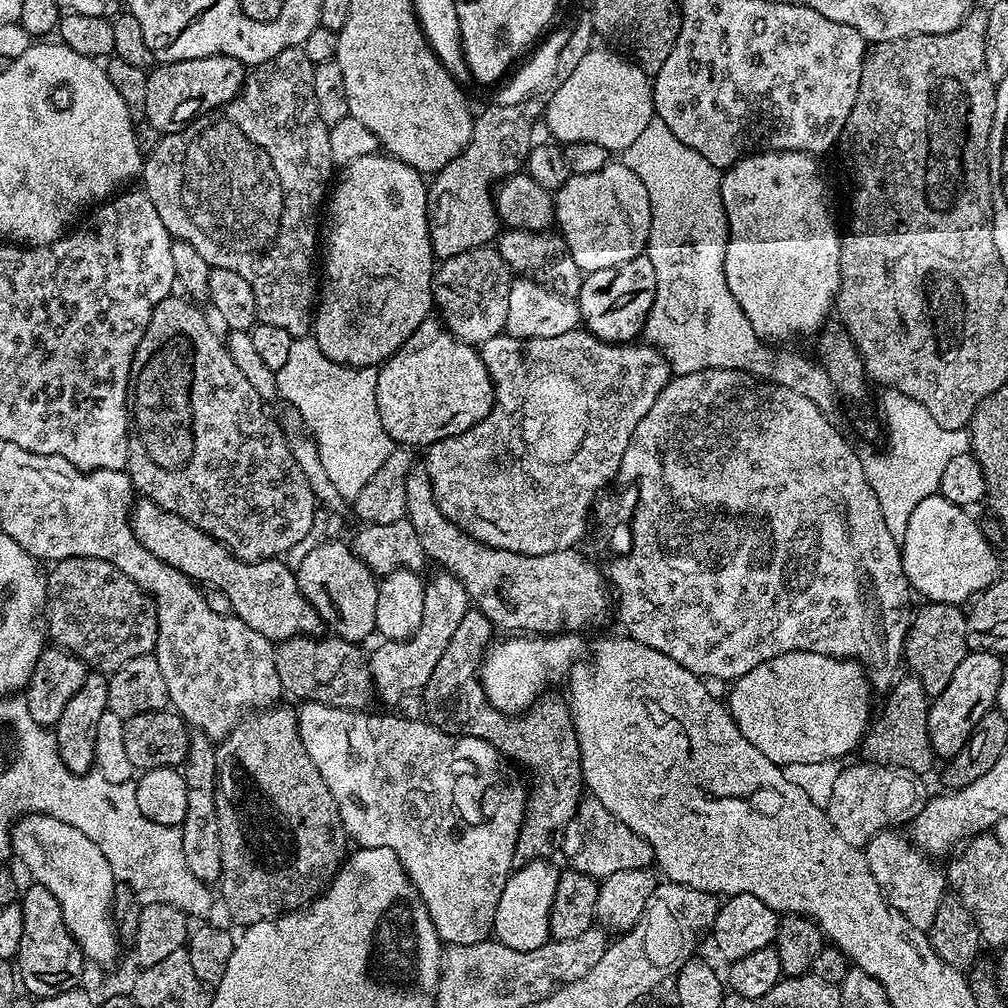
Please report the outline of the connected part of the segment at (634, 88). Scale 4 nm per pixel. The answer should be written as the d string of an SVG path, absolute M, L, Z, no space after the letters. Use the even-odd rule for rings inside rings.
M608 51L612 52L588 52L586 58L578 62L574 74L559 81L555 85L556 93L547 97L542 120L545 125L548 123L553 141L561 145L579 140L598 142L598 146L620 154L654 118L650 77L619 51Z

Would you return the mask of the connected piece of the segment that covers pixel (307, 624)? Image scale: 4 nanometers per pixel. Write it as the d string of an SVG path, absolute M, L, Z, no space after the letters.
M147 498L137 499L133 503L130 519L138 542L142 542L150 554L162 558L196 581L197 585L222 590L230 598L231 615L246 622L250 630L258 630L258 634L273 642L295 636L314 636L321 631L320 615L302 594L295 571L287 568L283 559L239 560L225 544L219 544L213 536L198 530L198 526L186 522L178 514L167 512Z

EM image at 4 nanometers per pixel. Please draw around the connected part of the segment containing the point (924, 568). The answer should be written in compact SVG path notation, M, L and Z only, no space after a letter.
M939 494L930 498L922 498L922 502L918 502L918 506L914 506L914 514L910 514L910 523L906 525L900 557L913 593L920 595L921 592L925 601L933 604L960 606L971 601L977 594L990 587L995 580L1000 579L1002 575L1000 560L996 557L991 542L984 537L979 522L970 513L968 508L958 506Z

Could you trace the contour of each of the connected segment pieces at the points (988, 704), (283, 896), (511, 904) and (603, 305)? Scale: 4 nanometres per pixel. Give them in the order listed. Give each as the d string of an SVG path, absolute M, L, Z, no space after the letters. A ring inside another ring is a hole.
M969 651L962 662L958 662L958 670L950 678L950 686L942 690L931 701L928 709L928 729L932 751L937 757L951 758L957 756L968 746L972 732L982 722L987 712L996 708L998 686L1002 682L1002 670L1006 664L995 652Z
M273 706L249 715L236 725L236 729L226 737L227 743L232 743L229 748L221 747L216 754L216 813L218 814L218 838L220 839L220 857L222 858L222 870L218 881L218 892L224 895L224 904L232 915L232 920L239 926L247 926L254 922L266 922L273 920L275 916L282 916L286 912L294 912L312 903L324 889L332 883L337 872L340 871L342 861L345 859L344 844L346 845L346 833L344 823L340 821L338 806L326 786L322 782L322 774L310 762L306 750L300 741L300 731L296 725L296 712L293 709Z
M535 860L529 864L519 865L509 875L506 886L502 890L502 898L498 898L498 910L494 914L494 936L500 943L514 950L538 950L548 943L548 927L550 926L550 906L554 906L554 890L558 890L560 872L548 860Z
M647 254L635 256L630 262L622 262L618 266L610 266L606 270L594 270L587 273L581 282L578 295L580 319L583 327L607 344L626 344L635 341L644 331L644 323L650 314L650 306L654 306L656 293L656 275L653 263Z

